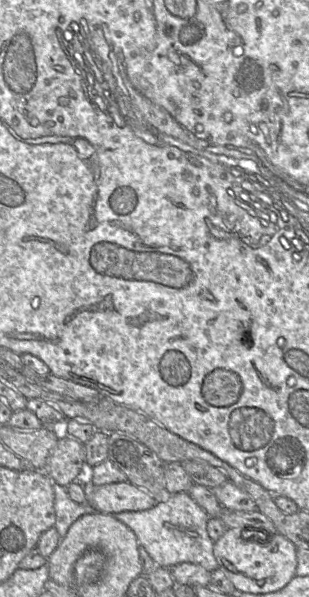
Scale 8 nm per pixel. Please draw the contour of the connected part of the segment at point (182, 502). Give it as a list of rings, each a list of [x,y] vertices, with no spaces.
[[[188,492],[160,497],[157,504],[148,510],[118,512],[113,516],[134,532],[139,545],[144,547],[158,567],[170,569],[181,563],[192,563],[209,572],[218,569],[213,553],[214,542],[207,532],[210,517]]]

